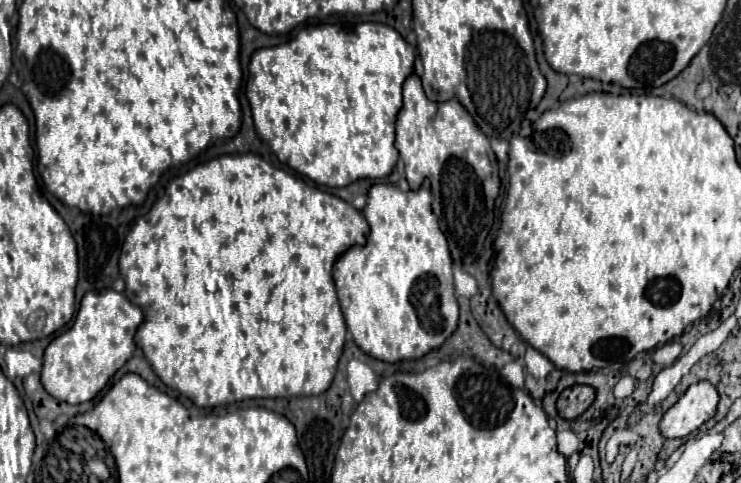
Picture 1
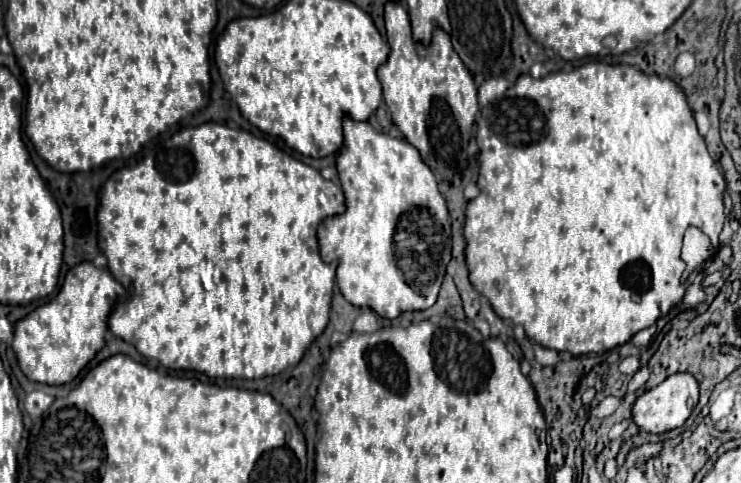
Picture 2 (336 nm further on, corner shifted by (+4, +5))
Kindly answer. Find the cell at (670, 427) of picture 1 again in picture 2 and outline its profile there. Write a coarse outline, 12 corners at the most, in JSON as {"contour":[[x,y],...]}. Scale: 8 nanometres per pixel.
{"contour":[[692,373],[642,393],[632,421],[648,433],[682,427],[698,403]]}

